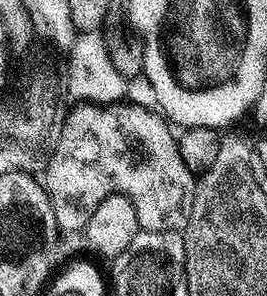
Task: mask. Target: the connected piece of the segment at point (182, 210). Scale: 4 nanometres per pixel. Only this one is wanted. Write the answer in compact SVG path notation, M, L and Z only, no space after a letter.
M123 101L120 103L111 103L109 105L78 105L74 112L67 114L62 124L61 136L54 147L53 153L47 158L44 170L45 177L42 177L43 184L52 201L53 212L56 213L56 221L59 230L78 232L85 228L88 217L95 212L101 201L108 196L120 195L126 196L132 201L132 205L136 209L136 217L138 218L138 226L144 231L182 231L186 223L190 219L190 210L194 204L194 188L196 186L196 175L188 169L188 165L184 165L184 157L180 157L180 149L175 132L170 132L167 120L163 118L157 110L149 111L146 107L141 107L138 103L130 103L131 101Z

